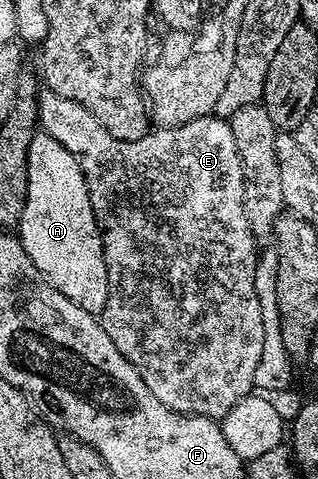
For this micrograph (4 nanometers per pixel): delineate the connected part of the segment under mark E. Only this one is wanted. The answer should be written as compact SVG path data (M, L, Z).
M46 91L38 99L38 125L41 132L48 134L60 147L64 147L80 163L80 171L86 180L88 195L92 203L94 217L98 220L98 227L102 231L102 246L104 259L108 271L108 301L100 320L108 339L128 359L135 371L144 381L144 387L156 395L156 399L176 413L183 413L185 417L212 417L221 419L240 403L240 399L251 396L255 388L253 376L256 363L260 360L263 350L264 321L260 317L260 304L256 297L253 279L256 274L257 261L260 254L252 227L248 223L248 215L244 215L244 199L246 198L246 182L242 176L242 160L240 151L236 151L234 128L229 120L217 115L197 117L183 125L158 127L148 131L135 141L121 141L106 133L104 126L98 122L96 115L83 105L60 95Z

